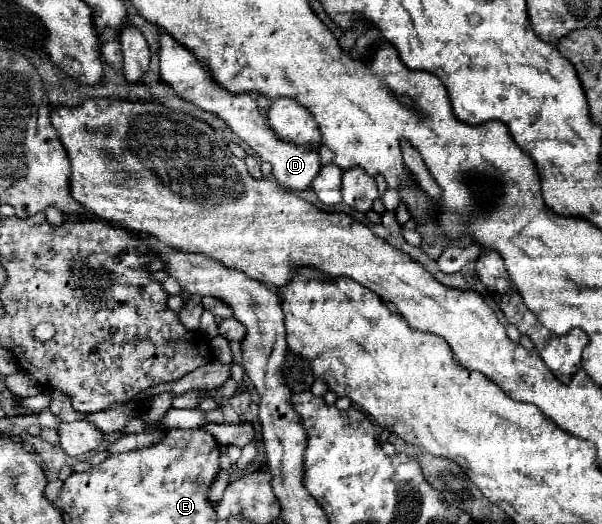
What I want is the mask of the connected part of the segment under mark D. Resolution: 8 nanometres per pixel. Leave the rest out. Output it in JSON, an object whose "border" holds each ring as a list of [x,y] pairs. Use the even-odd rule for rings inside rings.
{"border":[[[166,33],[160,35],[160,75],[176,91],[178,97],[194,103],[204,111],[218,115],[248,147],[252,147],[260,155],[262,161],[272,163],[274,167],[272,173],[282,187],[296,189],[296,191],[310,187],[310,183],[320,171],[320,157],[318,153],[314,153],[316,151],[314,145],[294,145],[290,141],[276,137],[274,131],[270,129],[268,115],[260,111],[256,97],[252,93],[234,95],[222,89],[220,85],[216,85],[212,75],[206,73],[206,65],[200,63],[192,51],[188,51],[184,45],[180,45],[176,39],[172,39]]]}

